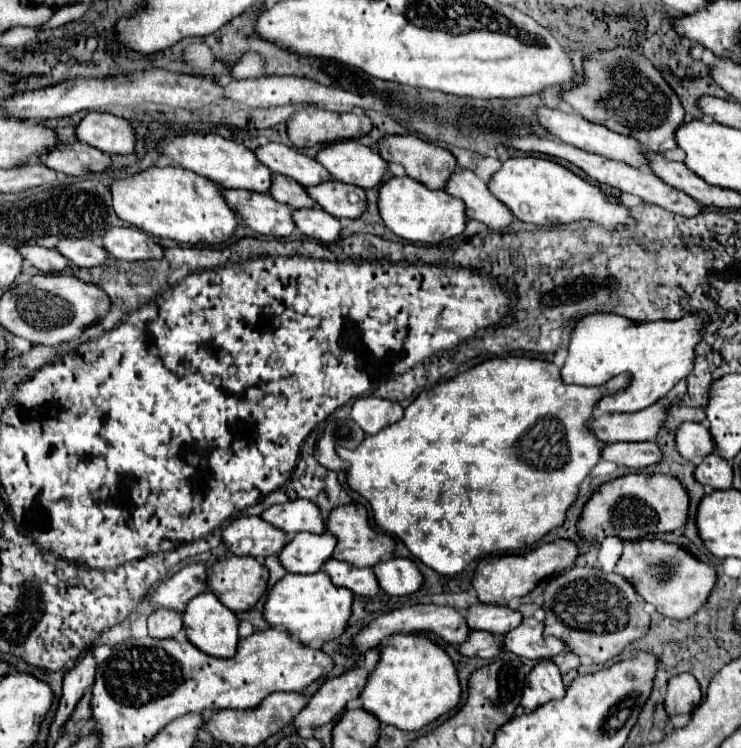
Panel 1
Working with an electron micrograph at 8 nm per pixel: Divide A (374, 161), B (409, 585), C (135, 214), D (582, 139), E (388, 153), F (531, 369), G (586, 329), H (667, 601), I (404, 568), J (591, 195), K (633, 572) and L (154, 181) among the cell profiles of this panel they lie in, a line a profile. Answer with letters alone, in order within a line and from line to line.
A
B I
C L
D
E
F
G
H K
J

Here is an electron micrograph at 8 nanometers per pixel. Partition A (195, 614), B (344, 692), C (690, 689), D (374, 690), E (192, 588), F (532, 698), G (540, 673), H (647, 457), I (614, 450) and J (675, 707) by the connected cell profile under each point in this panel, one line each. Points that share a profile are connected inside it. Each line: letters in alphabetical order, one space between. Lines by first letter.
A
B
C J
D
E
F G
H I

